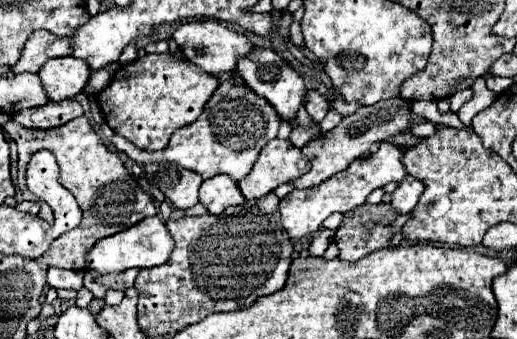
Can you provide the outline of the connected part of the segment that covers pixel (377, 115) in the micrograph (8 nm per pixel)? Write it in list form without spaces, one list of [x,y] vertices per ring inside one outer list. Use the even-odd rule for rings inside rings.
[[[401,94],[395,98],[389,98],[389,100],[381,100],[379,104],[361,106],[355,114],[343,118],[337,128],[329,130],[325,136],[317,138],[317,140],[307,142],[303,146],[303,154],[311,162],[311,170],[293,182],[295,188],[311,188],[311,186],[321,184],[323,180],[331,178],[333,174],[349,168],[349,164],[353,160],[363,158],[371,150],[373,144],[381,144],[389,136],[393,136],[397,132],[405,132],[407,122],[411,120],[411,114],[413,114],[411,106],[413,106],[413,100],[401,100]]]

